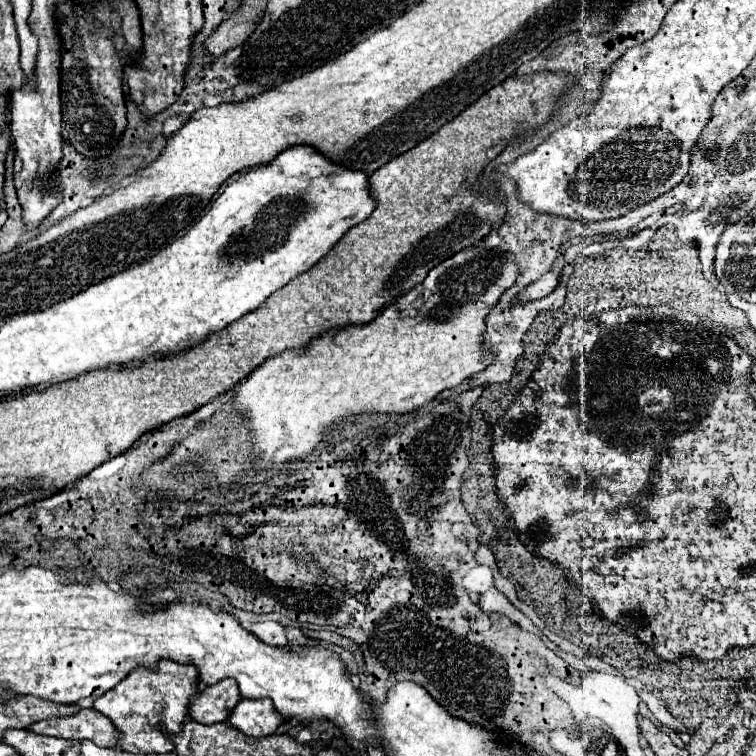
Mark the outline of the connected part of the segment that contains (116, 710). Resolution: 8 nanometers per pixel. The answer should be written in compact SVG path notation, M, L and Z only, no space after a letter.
M172 660L160 662L158 670L134 670L118 686L102 694L94 702L94 710L108 716L120 730L120 744L128 752L140 754L164 754L174 750L174 742L156 742L156 734L172 738L182 730L188 718L192 696L198 694L198 670L194 666L182 666Z

